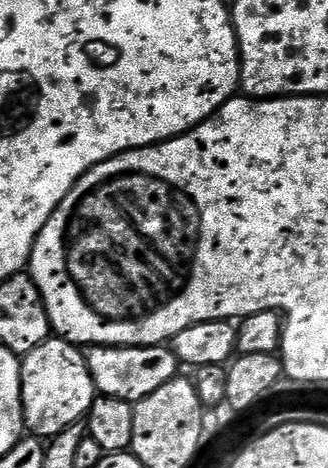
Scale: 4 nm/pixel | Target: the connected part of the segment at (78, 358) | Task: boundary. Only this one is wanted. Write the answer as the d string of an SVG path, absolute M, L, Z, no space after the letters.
M60 339L44 341L42 345L35 347L35 351L21 357L21 394L23 395L26 430L32 436L42 439L58 437L67 427L78 424L93 405L95 390L85 362L85 353L69 341Z

